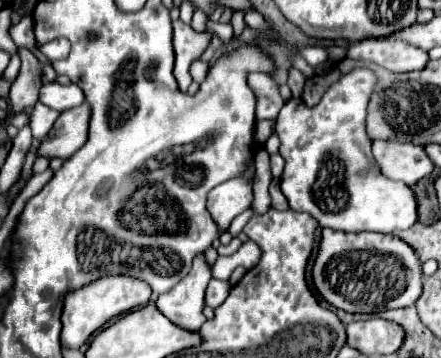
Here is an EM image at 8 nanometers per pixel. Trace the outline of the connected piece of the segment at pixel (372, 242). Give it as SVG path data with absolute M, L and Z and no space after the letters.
M324 229L320 253L312 267L312 277L318 293L334 307L344 309L348 313L382 313L386 309L410 307L422 295L422 265L418 261L416 251L396 235L390 233L346 233Z

